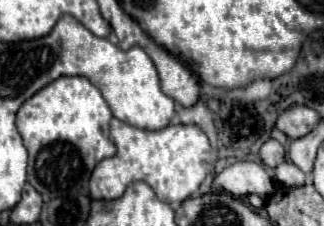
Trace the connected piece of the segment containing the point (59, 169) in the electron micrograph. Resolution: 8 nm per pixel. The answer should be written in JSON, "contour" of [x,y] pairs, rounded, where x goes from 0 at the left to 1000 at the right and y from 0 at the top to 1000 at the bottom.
{"contour":[[[188,336],[188,345],[164,354],[157,372],[145,372],[133,398],[120,398],[108,425],[96,425],[96,434],[59,478],[59,496],[52,496],[52,575],[59,575],[59,593],[65,593],[65,611],[71,611],[71,637],[77,637],[83,673],[90,673],[83,805],[133,867],[139,894],[145,894],[145,885],[164,885],[170,867],[213,867],[213,858],[238,858],[238,850],[269,850],[275,779],[281,779],[287,743],[293,743],[318,699],[336,699],[336,690],[355,681],[355,637],[349,637],[343,611],[336,611],[336,540],[343,540],[343,522],[349,522],[349,504],[343,504],[330,451],[324,451],[324,434],[312,425],[312,407],[306,407],[281,363],[275,363],[269,345],[256,345],[256,336]]]}

